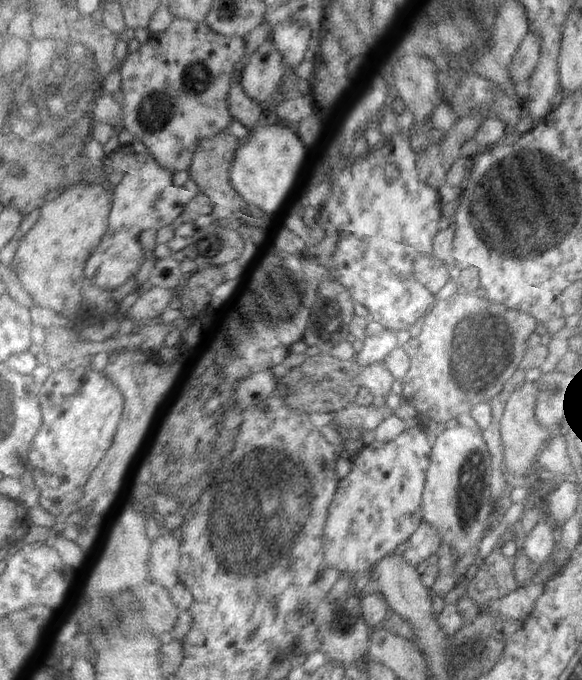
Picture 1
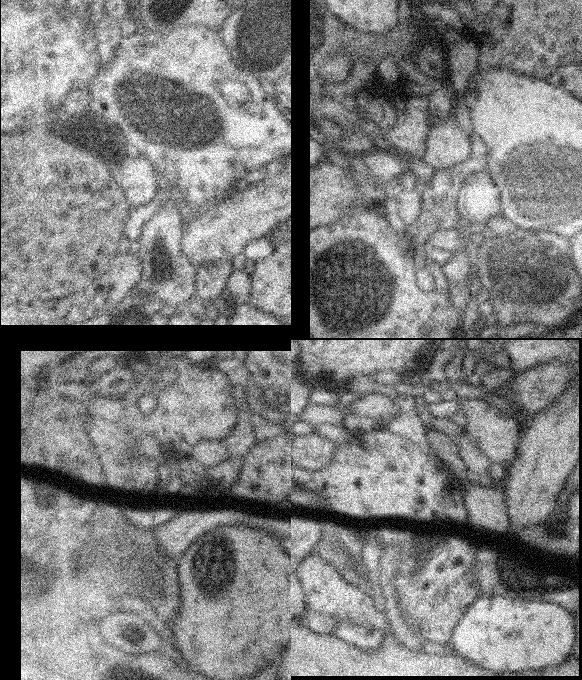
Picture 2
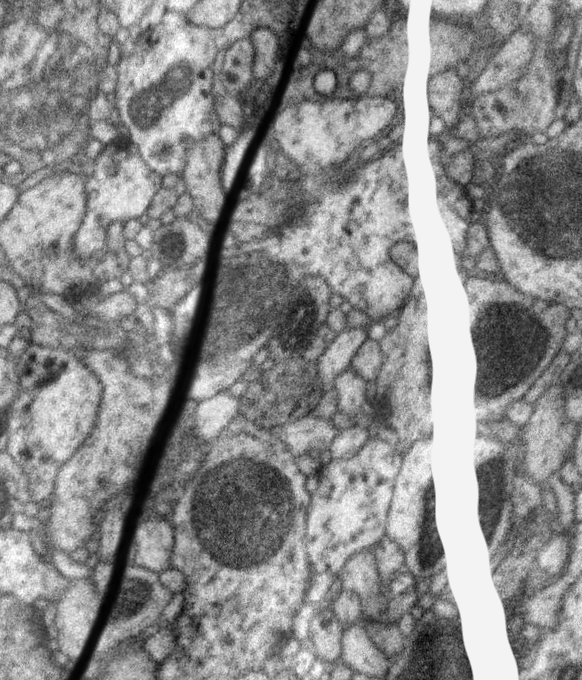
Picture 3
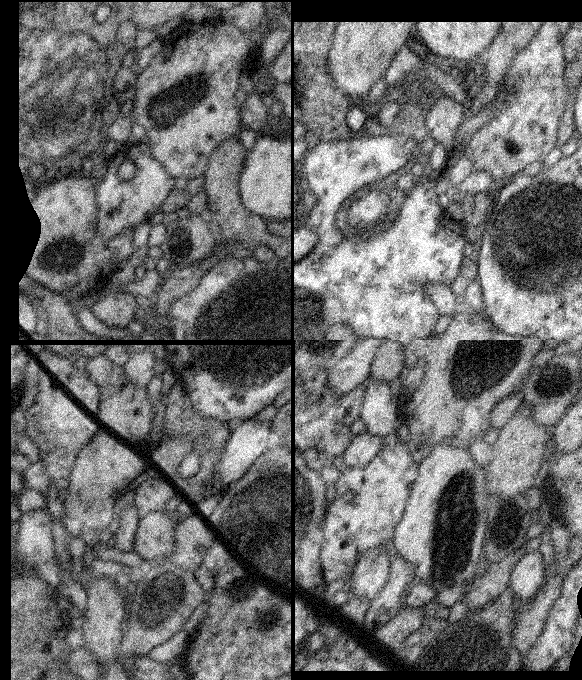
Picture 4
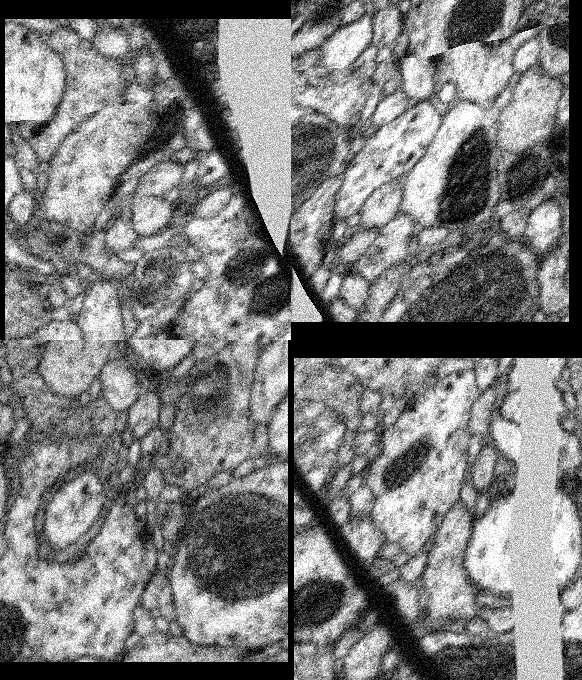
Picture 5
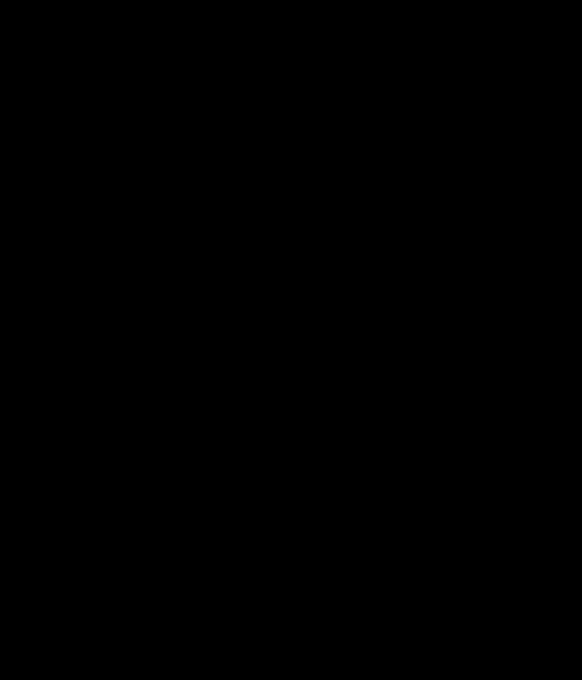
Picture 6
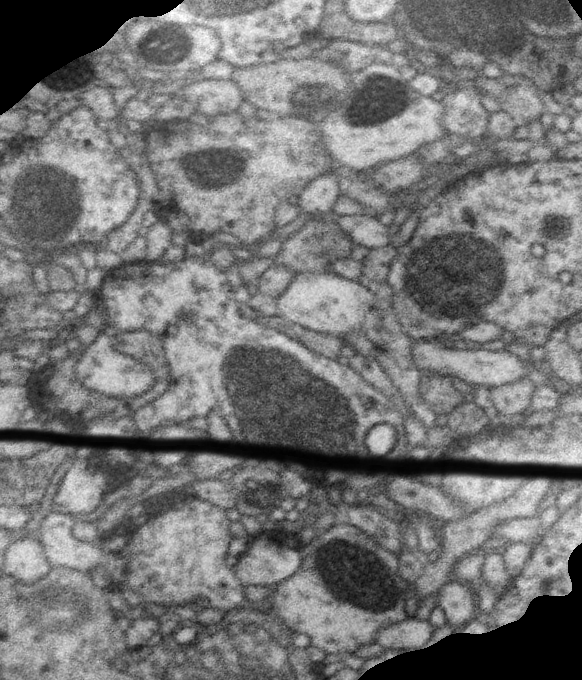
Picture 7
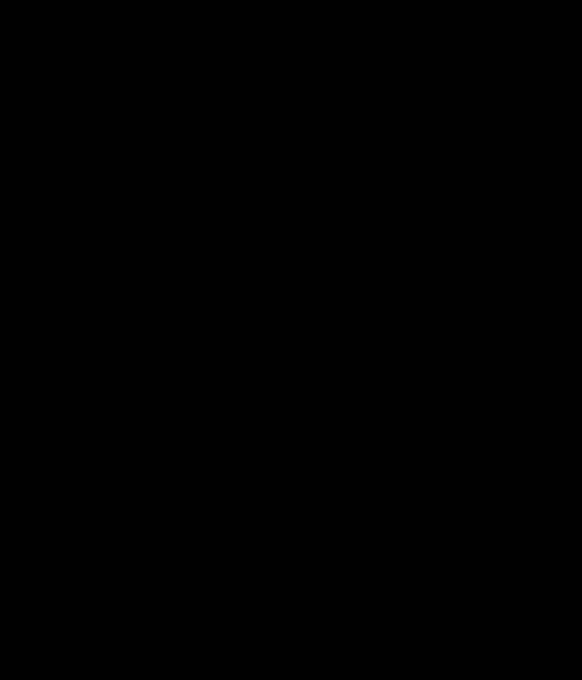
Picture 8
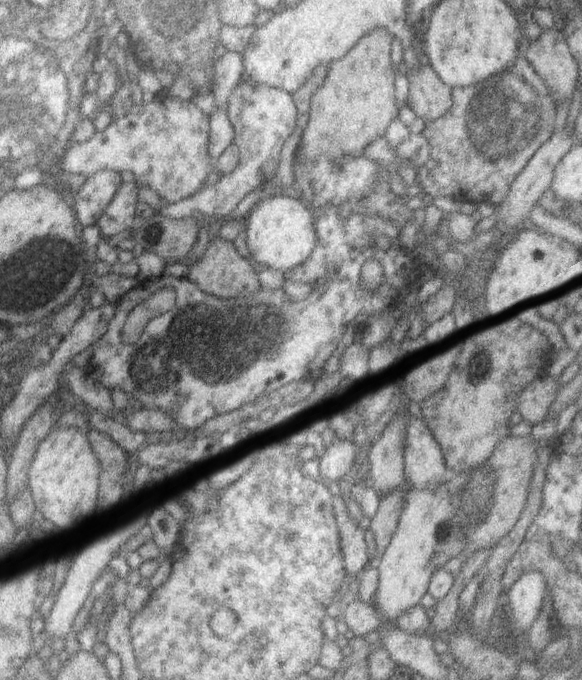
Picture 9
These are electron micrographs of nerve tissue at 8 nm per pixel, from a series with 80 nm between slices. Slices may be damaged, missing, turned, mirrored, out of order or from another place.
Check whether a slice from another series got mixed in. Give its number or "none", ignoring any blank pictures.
2

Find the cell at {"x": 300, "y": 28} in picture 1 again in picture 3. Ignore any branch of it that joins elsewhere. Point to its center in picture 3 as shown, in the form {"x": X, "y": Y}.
{"x": 265, "y": 40}

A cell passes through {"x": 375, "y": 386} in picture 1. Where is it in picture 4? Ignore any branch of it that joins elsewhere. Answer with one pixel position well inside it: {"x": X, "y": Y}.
{"x": 383, "y": 417}

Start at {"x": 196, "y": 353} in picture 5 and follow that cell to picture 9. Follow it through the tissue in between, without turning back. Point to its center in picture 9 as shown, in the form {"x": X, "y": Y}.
{"x": 551, "y": 58}

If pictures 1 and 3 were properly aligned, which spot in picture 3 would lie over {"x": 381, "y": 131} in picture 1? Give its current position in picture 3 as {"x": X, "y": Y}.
{"x": 386, "y": 140}

